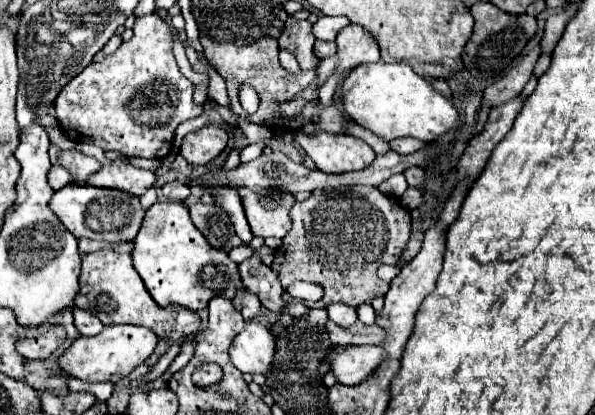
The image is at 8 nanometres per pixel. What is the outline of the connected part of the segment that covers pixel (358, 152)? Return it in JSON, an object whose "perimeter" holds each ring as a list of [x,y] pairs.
{"perimeter":[[[298,131],[294,140],[316,163],[316,167],[326,173],[346,173],[364,169],[376,159],[372,147],[352,135],[330,135],[320,132],[316,137],[308,137],[302,131]]]}

